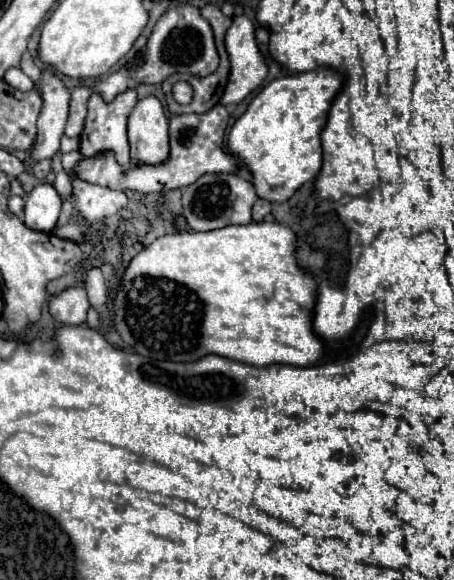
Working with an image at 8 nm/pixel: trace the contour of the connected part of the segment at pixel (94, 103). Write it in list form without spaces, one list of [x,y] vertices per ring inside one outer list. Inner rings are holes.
[[[125,91],[115,97],[113,103],[105,103],[99,95],[93,95],[89,101],[89,113],[85,119],[85,129],[81,133],[81,149],[79,153],[85,157],[93,157],[105,151],[115,153],[117,163],[129,165],[129,143],[127,143],[127,117],[137,103],[137,91]]]

